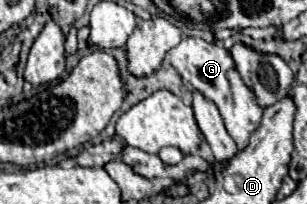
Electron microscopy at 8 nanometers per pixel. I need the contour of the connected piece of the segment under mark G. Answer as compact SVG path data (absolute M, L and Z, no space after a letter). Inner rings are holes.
M182 37L182 41L174 49L170 49L166 57L172 63L172 67L182 75L184 83L188 81L206 99L216 103L216 107L224 119L226 131L236 141L240 151L246 149L250 135L260 127L262 109L258 107L252 91L240 79L230 53L224 47L220 47L216 43L206 43L200 37Z

